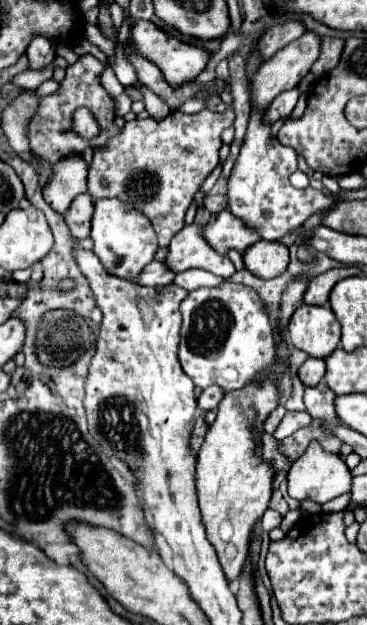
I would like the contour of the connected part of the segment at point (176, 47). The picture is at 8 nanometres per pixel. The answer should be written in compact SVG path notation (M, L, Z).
M136 20L130 32L130 40L134 42L134 50L138 50L138 54L154 60L154 64L162 70L162 74L166 74L168 82L186 82L186 80L194 80L208 64L208 60L212 58L214 52L210 52L204 46L194 46L194 44L186 44L182 40L178 40L176 36L170 36L166 32L162 32L154 22L150 20Z

